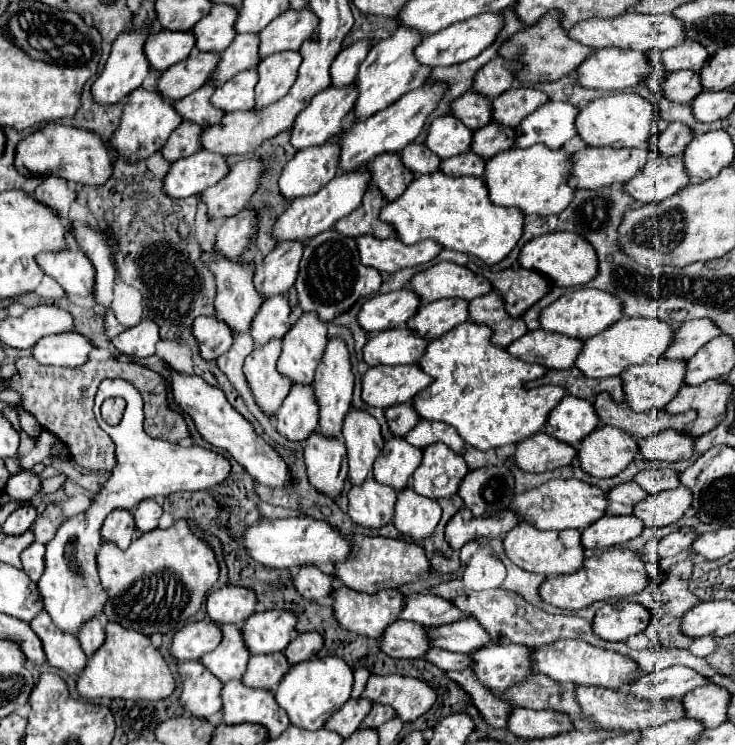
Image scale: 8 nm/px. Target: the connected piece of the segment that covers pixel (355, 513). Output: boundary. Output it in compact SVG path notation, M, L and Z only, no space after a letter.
M368 477L360 487L352 487L348 499L350 499L348 515L354 523L362 527L378 529L392 521L396 491L376 483L374 477Z

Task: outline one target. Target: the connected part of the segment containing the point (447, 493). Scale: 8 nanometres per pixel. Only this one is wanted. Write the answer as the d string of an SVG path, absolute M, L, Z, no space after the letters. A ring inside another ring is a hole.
M434 443L422 451L422 463L412 477L412 489L430 499L452 497L466 473L468 465L462 455L450 451L444 443Z

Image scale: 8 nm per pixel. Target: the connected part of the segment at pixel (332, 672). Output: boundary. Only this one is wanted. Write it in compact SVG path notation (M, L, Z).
M330 655L324 659L308 659L298 665L292 665L290 671L278 683L274 699L288 713L292 725L302 729L320 729L324 721L350 699L350 691L352 669L340 657Z

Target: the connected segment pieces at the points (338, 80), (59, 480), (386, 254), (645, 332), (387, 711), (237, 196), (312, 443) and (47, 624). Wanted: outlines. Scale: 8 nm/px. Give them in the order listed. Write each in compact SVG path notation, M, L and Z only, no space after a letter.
M358 41L358 43L346 47L344 51L340 51L330 67L332 87L346 87L346 85L354 83L358 65L366 59L368 51L370 51L370 41Z
M63 474L48 478L42 482L41 489L38 493L39 497L44 497L48 494L54 493L56 490L62 487L66 480L66 476Z
M372 235L356 237L356 245L362 265L374 267L380 273L396 273L404 267L428 263L442 251L442 245L438 245L436 241L404 245L398 237L376 239Z
M620 319L616 325L610 325L610 329L604 329L602 333L588 337L584 341L584 347L576 359L576 367L584 377L614 377L620 375L626 367L638 365L644 361L658 361L666 347L672 343L672 327L658 319Z
M376 703L376 705L372 705L372 711L366 715L366 719L362 721L360 729L378 729L382 723L390 721L394 715L396 715L396 713L394 713L394 709L386 707L386 705L378 705L378 703Z
M258 159L238 161L222 181L198 193L198 199L208 207L208 219L228 219L240 213L254 195L262 173L264 167Z
M316 431L304 441L304 463L310 485L318 493L336 501L348 475L344 443L340 439L322 437Z
M44 609L28 625L40 637L46 659L52 667L62 669L72 677L76 677L84 669L88 657L86 657L86 653L82 653L82 647L80 647L80 641L76 639L76 635L58 629L52 623L50 615L46 615Z

